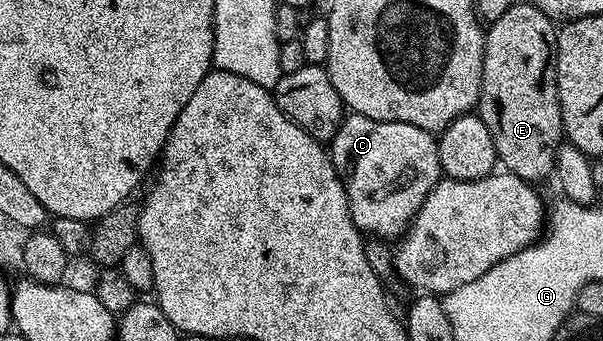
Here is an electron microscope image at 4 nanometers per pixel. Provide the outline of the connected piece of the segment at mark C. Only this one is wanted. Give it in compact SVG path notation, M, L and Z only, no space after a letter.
M348 113L329 143L331 162L347 189L355 227L380 240L398 239L427 194L444 177L436 135L404 122L382 122Z

